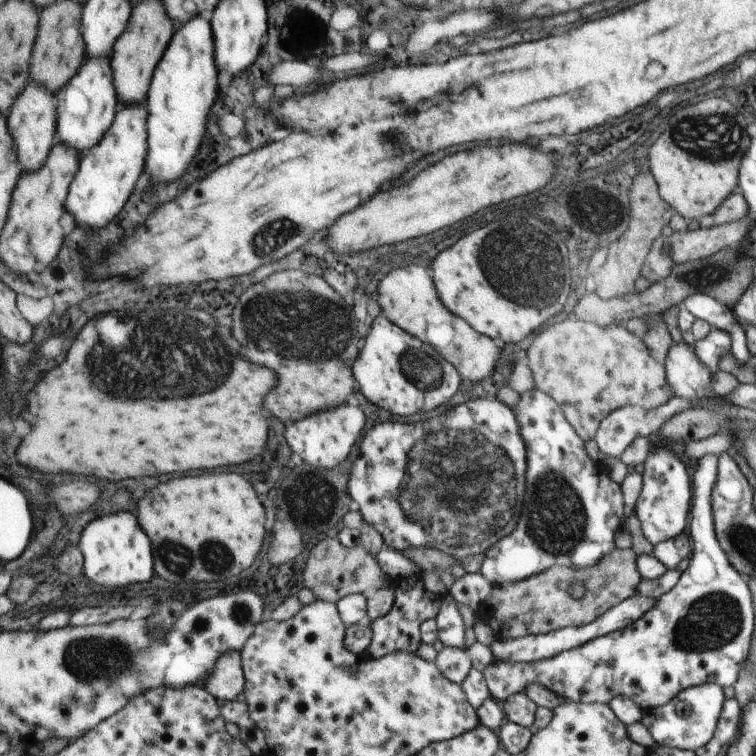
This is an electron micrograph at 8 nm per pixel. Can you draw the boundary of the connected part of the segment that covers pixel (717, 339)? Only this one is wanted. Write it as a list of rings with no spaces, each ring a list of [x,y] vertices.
[[[711,329],[703,339],[694,342],[692,352],[712,376],[719,369],[721,358],[731,352],[731,344],[725,332]]]

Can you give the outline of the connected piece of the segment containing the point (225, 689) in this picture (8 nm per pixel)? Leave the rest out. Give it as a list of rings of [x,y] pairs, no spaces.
[[[230,651],[216,665],[216,670],[209,674],[205,688],[219,700],[233,701],[247,688],[248,680],[244,674],[241,651]]]

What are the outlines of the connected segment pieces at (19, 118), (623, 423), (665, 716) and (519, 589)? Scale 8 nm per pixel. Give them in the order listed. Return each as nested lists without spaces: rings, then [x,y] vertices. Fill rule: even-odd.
[[[29,82],[20,96],[17,96],[16,104],[9,112],[8,122],[19,152],[19,162],[23,164],[25,172],[41,170],[58,141],[56,94],[49,92],[39,82]]]
[[[673,397],[668,403],[661,405],[652,410],[644,410],[643,408],[629,405],[622,407],[616,411],[612,411],[608,416],[600,421],[599,427],[596,429],[594,436],[595,444],[601,453],[607,458],[620,458],[623,450],[633,442],[635,438],[647,437],[657,434],[660,427],[671,419],[676,413],[691,408],[690,401]]]
[[[706,683],[682,691],[661,707],[643,710],[640,724],[649,732],[654,745],[695,751],[704,747],[716,731],[716,724],[723,710],[724,697],[719,685]]]
[[[615,548],[593,567],[554,565],[529,579],[505,586],[493,586],[481,604],[479,620],[485,622],[494,638],[500,640],[545,635],[564,627],[579,627],[591,623],[609,608],[634,595],[639,581],[632,550]],[[575,582],[582,584],[585,589],[581,598],[573,598],[567,592]]]

